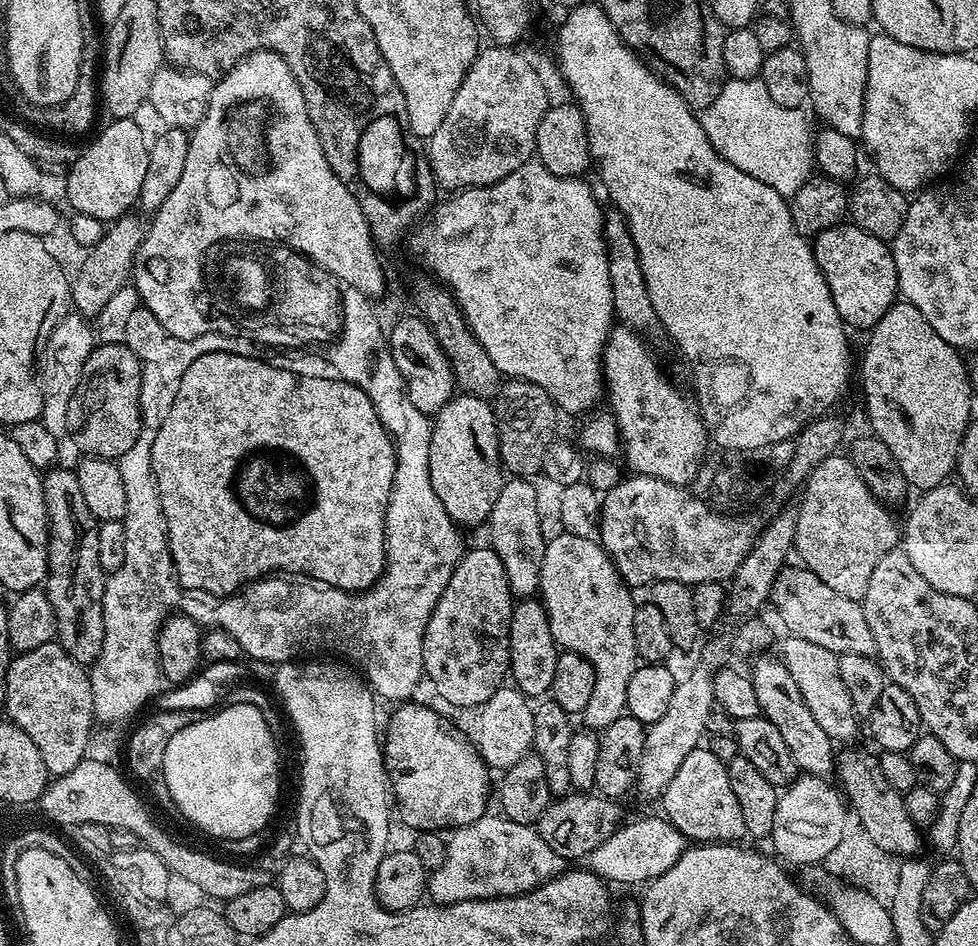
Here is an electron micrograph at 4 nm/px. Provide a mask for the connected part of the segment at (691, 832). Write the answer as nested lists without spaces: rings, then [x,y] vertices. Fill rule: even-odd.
[[[707,746],[696,747],[683,759],[682,766],[678,767],[678,772],[664,790],[663,802],[663,815],[689,841],[731,844],[748,836],[738,798],[734,798],[730,786],[728,766],[714,758]]]

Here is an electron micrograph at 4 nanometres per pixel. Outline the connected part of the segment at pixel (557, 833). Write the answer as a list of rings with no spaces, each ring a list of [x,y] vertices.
[[[564,794],[549,803],[534,827],[542,842],[546,842],[546,846],[550,846],[554,854],[558,854],[566,862],[583,861],[622,824],[620,808],[616,804],[619,803],[615,799],[599,794]]]

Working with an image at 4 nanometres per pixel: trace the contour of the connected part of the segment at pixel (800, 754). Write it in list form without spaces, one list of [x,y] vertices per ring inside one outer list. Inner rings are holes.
[[[760,654],[752,661],[750,679],[754,686],[754,694],[758,694],[758,706],[763,716],[782,733],[786,747],[790,754],[794,754],[794,762],[801,773],[821,778],[831,777],[834,772],[834,748],[833,741],[828,739],[826,730],[818,726],[814,714],[802,702],[802,690],[798,690],[798,682],[790,678],[790,670],[786,670],[783,660],[775,655]]]

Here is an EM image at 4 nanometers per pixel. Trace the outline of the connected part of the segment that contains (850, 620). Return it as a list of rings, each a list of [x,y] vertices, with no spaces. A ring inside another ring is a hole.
[[[795,567],[781,568],[773,582],[770,604],[780,611],[783,631],[789,636],[806,638],[806,642],[815,642],[837,656],[862,654],[875,657],[874,630],[870,630],[870,622],[866,622],[863,603],[846,598],[846,594],[838,594],[838,590],[830,590],[830,586],[826,586],[826,582],[822,582],[822,578],[815,576],[809,568]]]

